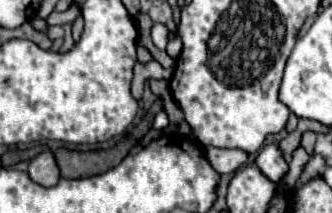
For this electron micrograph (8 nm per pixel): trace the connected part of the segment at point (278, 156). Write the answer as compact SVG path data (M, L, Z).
M268 144L268 146L264 146L264 148L258 152L254 164L256 164L270 180L274 180L274 182L282 180L282 178L288 174L288 162L284 160L282 150L278 148L278 144Z

